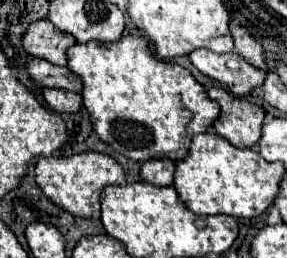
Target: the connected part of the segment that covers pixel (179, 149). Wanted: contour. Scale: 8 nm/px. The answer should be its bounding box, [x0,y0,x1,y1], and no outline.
[67,35,219,161]

